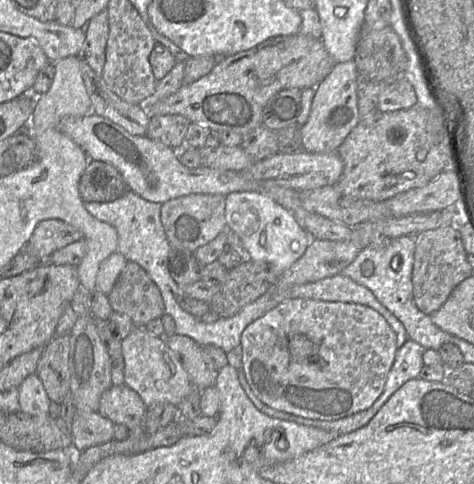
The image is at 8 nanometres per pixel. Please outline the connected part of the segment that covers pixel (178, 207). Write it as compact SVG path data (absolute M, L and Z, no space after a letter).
M190 194L167 202L161 207L161 221L170 246L194 252L214 240L226 228L226 197L221 194Z

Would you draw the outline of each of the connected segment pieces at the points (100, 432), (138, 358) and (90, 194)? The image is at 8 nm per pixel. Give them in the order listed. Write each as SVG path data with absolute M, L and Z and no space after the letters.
M76 410L71 424L71 433L74 451L83 451L114 439L114 423L98 412Z
M136 326L122 341L124 384L137 392L147 408L168 402L176 407L194 389L189 376L164 337L150 334L144 326Z
M89 159L80 177L78 189L84 202L109 202L121 197L128 186L113 165Z

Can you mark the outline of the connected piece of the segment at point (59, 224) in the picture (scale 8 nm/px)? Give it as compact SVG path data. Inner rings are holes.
M60 219L40 221L23 248L37 256L42 263L49 263L50 255L66 245L83 239L83 233Z

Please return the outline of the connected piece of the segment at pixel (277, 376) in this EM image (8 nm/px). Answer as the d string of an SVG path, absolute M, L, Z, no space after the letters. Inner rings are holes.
M303 298L284 301L249 324L241 335L241 346L245 377L257 398L276 410L325 421L338 420L372 406L384 391L397 352L394 331L372 308ZM295 334L307 336L317 346L317 361L292 356L289 340Z

